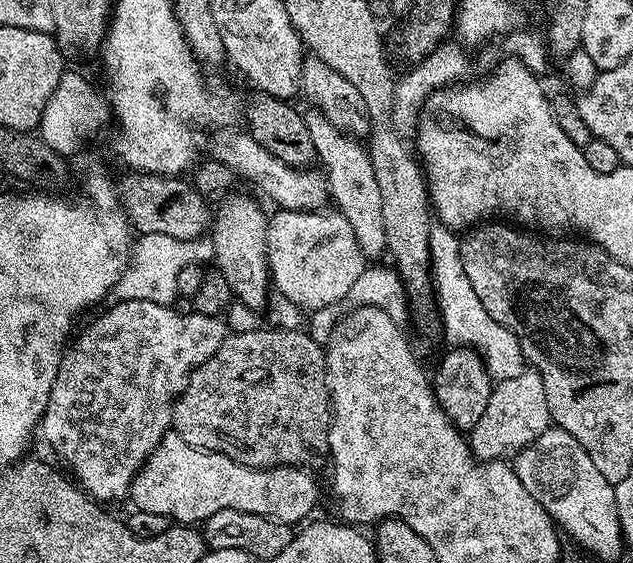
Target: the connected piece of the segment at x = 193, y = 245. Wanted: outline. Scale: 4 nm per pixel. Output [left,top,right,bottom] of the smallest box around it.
[115,234,213,308]

